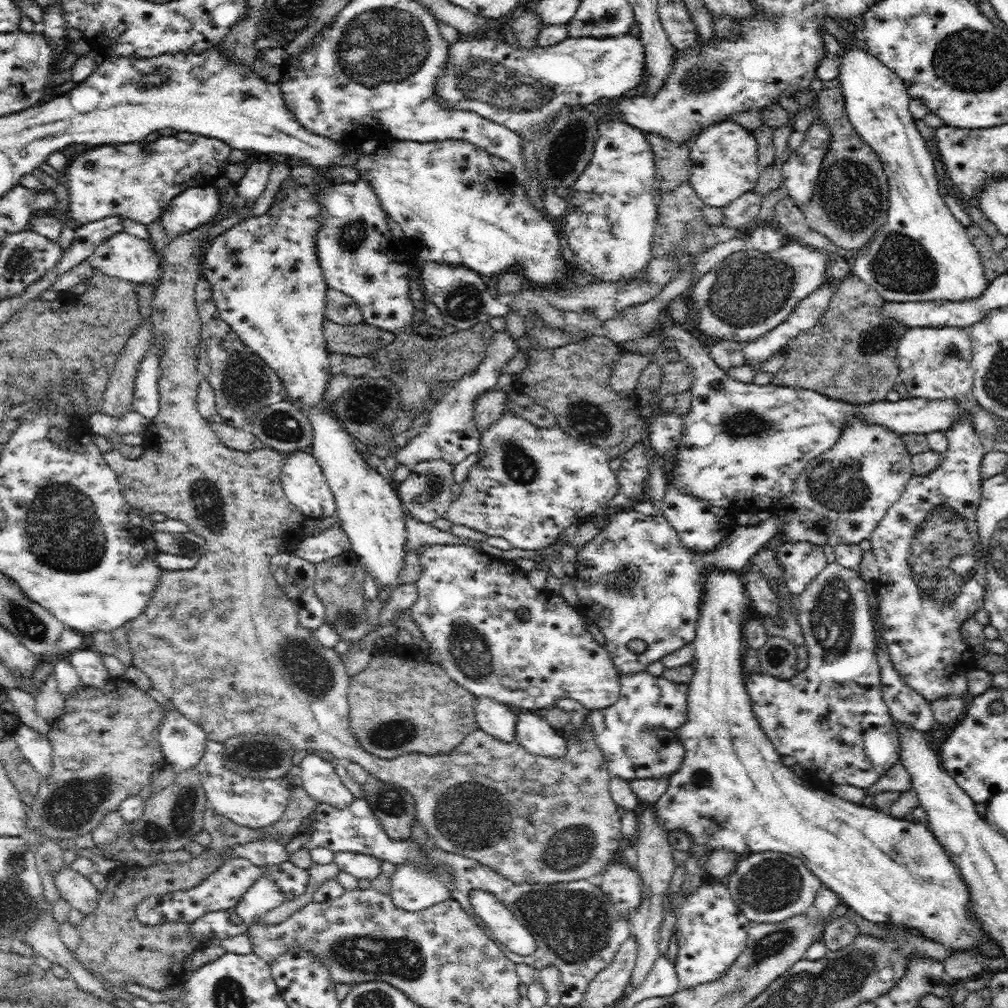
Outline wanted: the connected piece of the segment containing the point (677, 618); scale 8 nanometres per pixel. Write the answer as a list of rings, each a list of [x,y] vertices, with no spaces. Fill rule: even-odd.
[[[631,507],[619,509],[609,513],[605,519],[604,529],[599,532],[591,542],[577,551],[575,564],[575,591],[577,592],[579,609],[589,620],[602,630],[605,636],[605,647],[614,661],[618,673],[632,675],[645,672],[648,664],[660,661],[676,649],[685,644],[692,643],[696,636],[697,622],[700,616],[701,606],[705,596],[705,574],[713,568],[728,569],[728,571],[744,571],[750,564],[752,556],[766,543],[780,535],[785,530],[785,522],[782,517],[771,514],[764,522],[757,526],[739,526],[725,540],[712,548],[710,552],[694,552],[688,550],[682,543],[678,532],[666,520],[664,515],[644,515],[634,511]],[[630,640],[644,640],[647,646],[640,653],[635,653],[627,644]]]

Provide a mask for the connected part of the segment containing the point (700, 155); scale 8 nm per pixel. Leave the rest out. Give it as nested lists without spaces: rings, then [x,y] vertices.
[[[734,120],[706,127],[691,146],[689,181],[698,197],[708,206],[725,207],[746,192],[755,191],[759,177],[758,143],[754,133]]]

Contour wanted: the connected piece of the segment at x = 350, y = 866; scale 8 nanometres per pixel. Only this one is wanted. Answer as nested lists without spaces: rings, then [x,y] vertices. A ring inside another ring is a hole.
[[[360,852],[336,853],[333,861],[339,871],[348,872],[358,880],[373,881],[382,873],[380,859]]]

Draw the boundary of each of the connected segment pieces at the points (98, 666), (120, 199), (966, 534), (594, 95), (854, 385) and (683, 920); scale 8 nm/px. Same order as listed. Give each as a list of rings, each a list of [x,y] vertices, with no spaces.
[[[78,649],[70,656],[71,666],[85,686],[102,688],[111,678],[102,662],[101,653],[95,649]]]
[[[177,131],[173,135],[162,136],[153,142],[141,140],[138,143],[99,145],[96,150],[88,150],[68,164],[66,176],[69,178],[69,199],[65,216],[83,225],[111,216],[123,216],[148,225],[158,221],[172,199],[188,188],[204,187],[223,175],[229,164],[228,156],[233,148],[223,140],[199,134]]]
[[[960,420],[952,424],[946,431],[948,438],[948,451],[944,455],[944,462],[940,464],[936,471],[928,475],[912,475],[905,486],[902,496],[886,511],[884,518],[878,524],[878,527],[872,532],[871,549],[874,553],[876,564],[880,570],[880,576],[876,580],[875,593],[878,600],[879,620],[882,625],[882,638],[887,644],[887,651],[894,669],[903,677],[905,683],[912,687],[919,695],[922,695],[928,702],[933,700],[947,698],[948,695],[954,695],[964,699],[968,695],[968,674],[978,669],[977,658],[974,657],[972,647],[963,639],[961,626],[964,621],[974,618],[974,614],[983,608],[986,586],[986,564],[987,558],[984,556],[983,544],[981,543],[978,526],[976,523],[976,511],[981,501],[981,466],[984,456],[987,454],[987,444],[981,439],[974,429],[974,426],[967,420]]]
[[[501,32],[496,35],[464,36],[461,33],[457,42],[447,44],[449,62],[442,68],[442,76],[436,80],[436,97],[450,109],[472,111],[485,119],[490,119],[503,127],[518,133],[530,128],[548,129],[553,118],[564,107],[584,107],[600,98],[616,99],[630,88],[642,82],[645,68],[645,47],[639,35],[620,35],[597,39],[596,37],[565,38],[550,47],[522,49],[518,45],[506,43]]]
[[[854,274],[846,275],[842,281],[836,283],[830,304],[826,312],[820,316],[820,320],[787,344],[789,347],[784,355],[785,363],[773,374],[771,383],[792,389],[814,390],[823,396],[828,396],[828,399],[834,398],[858,406],[885,401],[887,394],[893,390],[894,384],[900,380],[896,344],[908,328],[882,315],[880,311],[882,304],[884,299],[876,294],[869,284]]]
[[[710,875],[703,880],[702,886],[688,896],[684,896],[683,891],[678,892],[674,900],[674,912],[676,943],[679,947],[674,964],[678,988],[687,989],[718,980],[744,951],[752,922],[738,909],[726,882]]]

